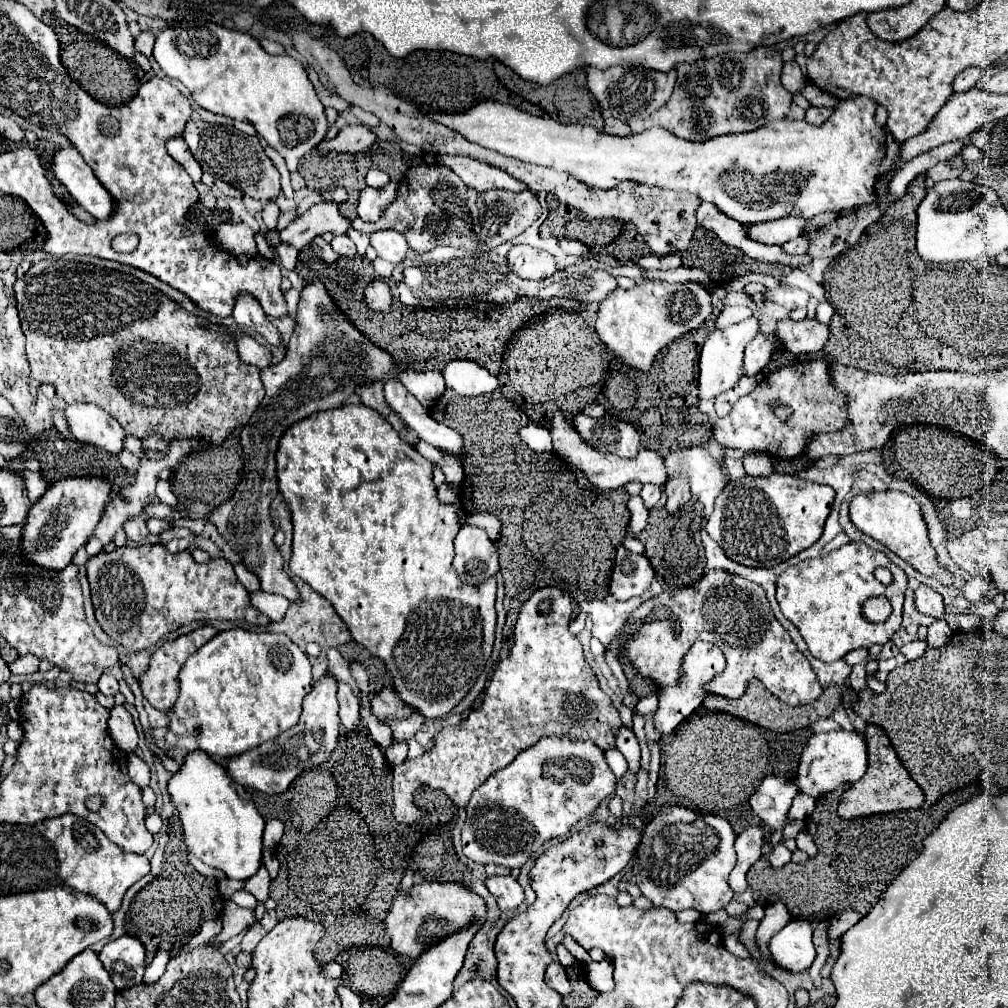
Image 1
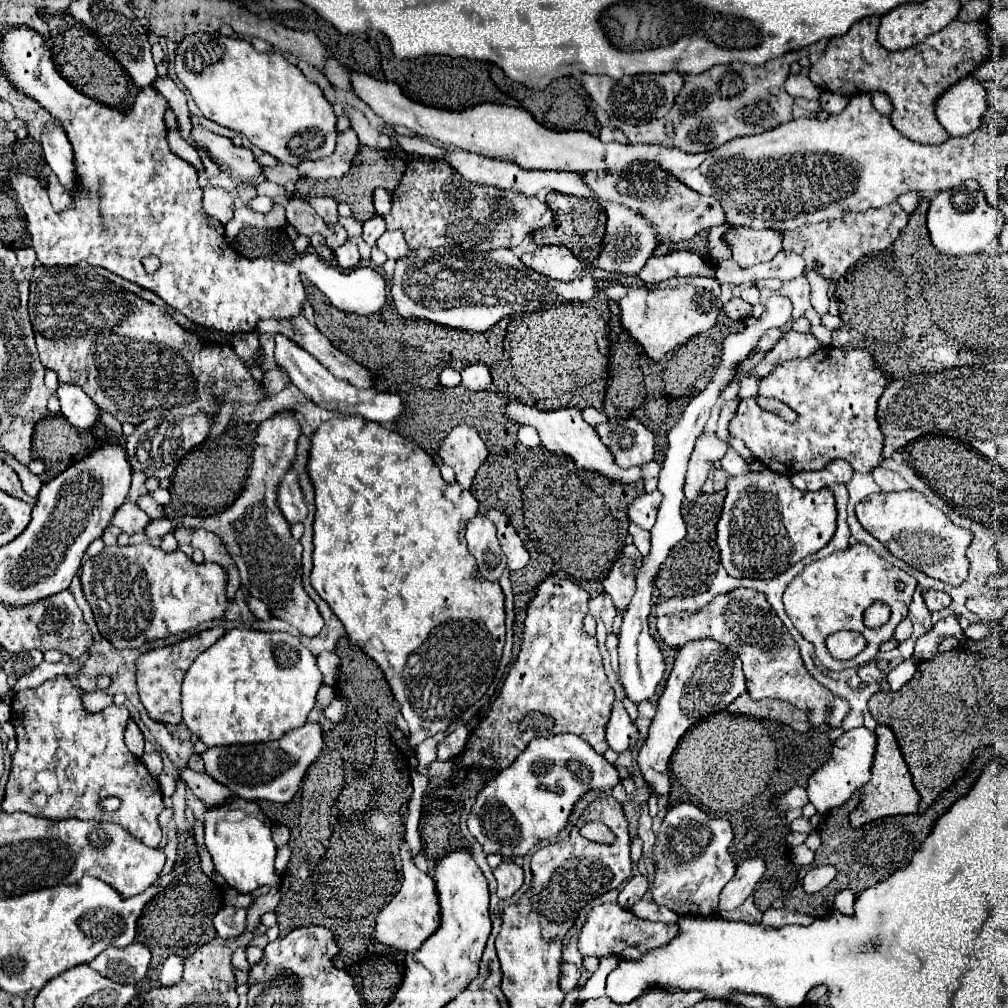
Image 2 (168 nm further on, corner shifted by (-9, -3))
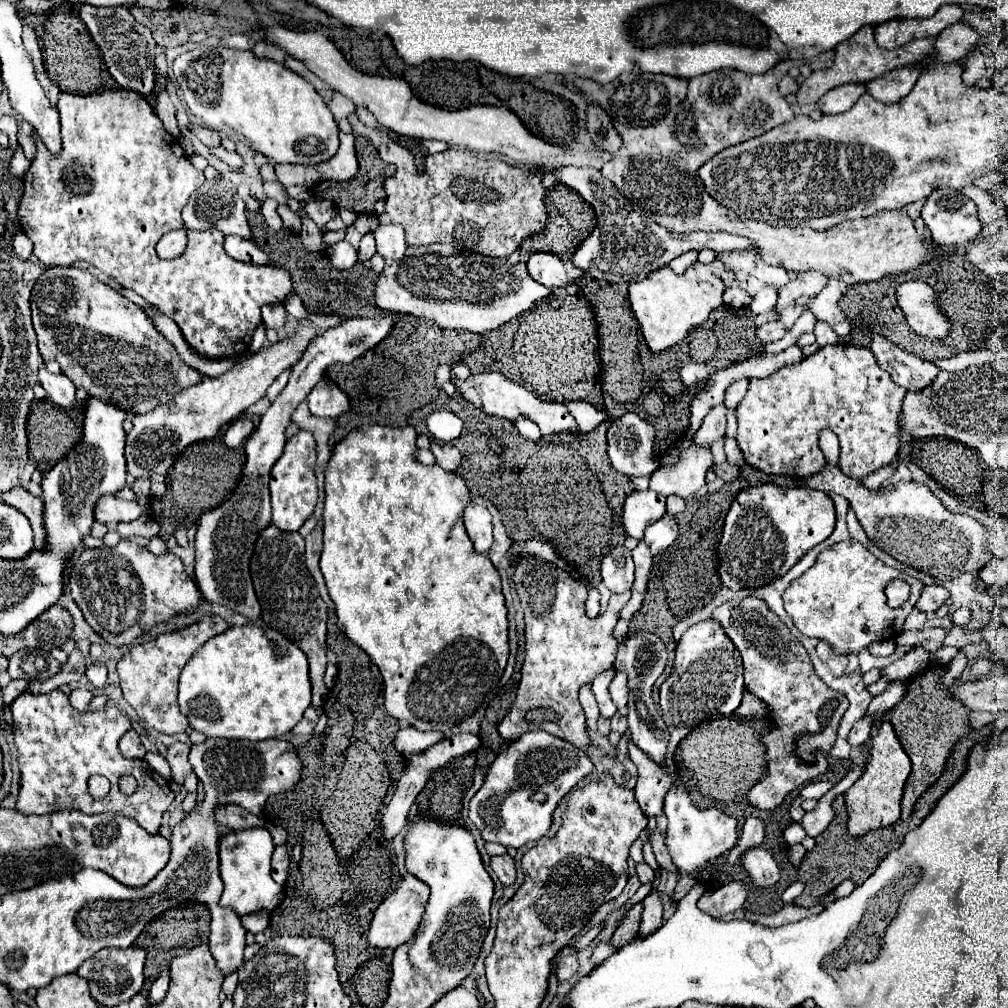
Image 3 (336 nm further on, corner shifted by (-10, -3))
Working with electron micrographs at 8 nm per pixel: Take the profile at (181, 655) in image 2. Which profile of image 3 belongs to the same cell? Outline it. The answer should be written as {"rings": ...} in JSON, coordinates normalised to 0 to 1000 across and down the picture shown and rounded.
{"rings":[[[202,612],[198,618],[173,626],[163,628],[151,634],[149,638],[135,640],[123,648],[123,652],[117,656],[117,670],[119,680],[123,686],[123,693],[135,703],[137,711],[145,715],[145,719],[153,721],[159,727],[175,729],[183,727],[187,723],[187,713],[181,709],[177,701],[177,674],[183,664],[183,660],[190,654],[190,650],[210,632],[222,628],[226,624],[226,618],[218,612]]]}

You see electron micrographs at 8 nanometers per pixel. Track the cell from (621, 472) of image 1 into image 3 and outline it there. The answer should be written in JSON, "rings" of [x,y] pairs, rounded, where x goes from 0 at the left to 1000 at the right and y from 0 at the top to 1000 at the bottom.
{"rings":[[[476,370],[476,372],[468,372],[464,378],[450,376],[450,380],[452,380],[452,386],[458,390],[458,394],[464,396],[466,400],[470,400],[480,410],[500,414],[504,418],[512,418],[514,414],[524,414],[530,420],[534,420],[540,434],[552,432],[552,430],[575,430],[571,416],[565,412],[565,408],[560,400],[536,398],[526,388],[522,388],[520,384],[512,382],[510,378],[502,376],[496,370]]]}

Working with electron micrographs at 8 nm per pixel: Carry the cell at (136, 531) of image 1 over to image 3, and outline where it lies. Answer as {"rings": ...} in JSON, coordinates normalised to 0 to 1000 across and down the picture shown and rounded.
{"rings":[[[111,491],[99,495],[99,499],[95,499],[95,517],[105,519],[107,523],[113,523],[115,519],[127,519],[127,517],[135,517],[141,511],[139,503],[131,497],[119,497]]]}

